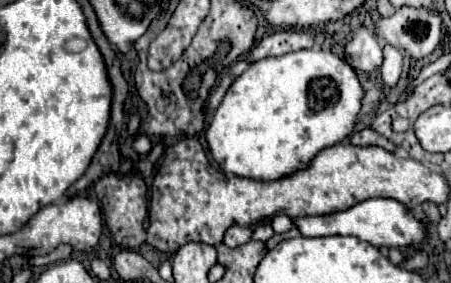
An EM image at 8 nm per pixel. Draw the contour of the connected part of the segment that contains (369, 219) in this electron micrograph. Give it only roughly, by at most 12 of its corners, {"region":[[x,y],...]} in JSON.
{"region":[[395,199],[295,217],[303,237],[419,245],[425,227]]}

